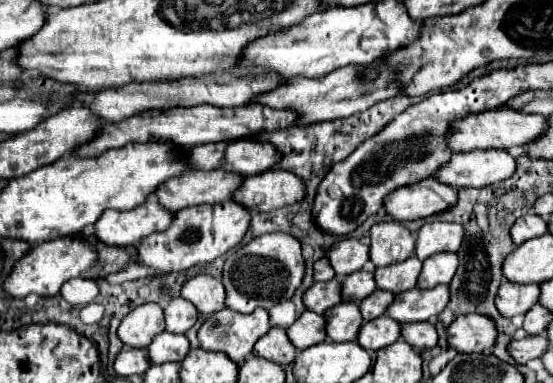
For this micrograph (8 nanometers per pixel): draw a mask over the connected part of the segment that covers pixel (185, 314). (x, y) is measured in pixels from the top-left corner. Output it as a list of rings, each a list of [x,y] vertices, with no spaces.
[[[177,297],[165,309],[167,331],[171,331],[171,333],[185,333],[185,331],[189,331],[197,323],[197,317],[199,317],[199,311],[189,301]]]

